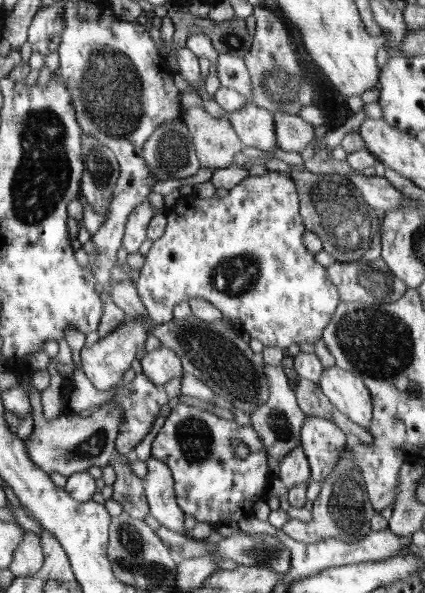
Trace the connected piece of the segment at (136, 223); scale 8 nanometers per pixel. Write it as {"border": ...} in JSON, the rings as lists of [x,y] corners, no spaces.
{"border":[[[143,201],[131,212],[126,223],[126,232],[123,236],[122,246],[127,255],[138,252],[144,240],[147,240],[147,228],[153,216],[153,207],[150,201]]]}

